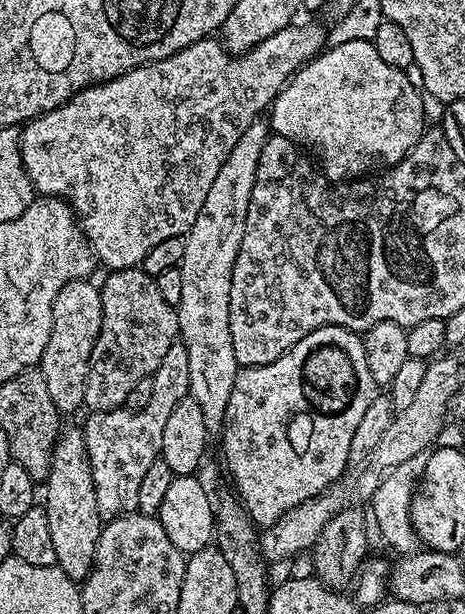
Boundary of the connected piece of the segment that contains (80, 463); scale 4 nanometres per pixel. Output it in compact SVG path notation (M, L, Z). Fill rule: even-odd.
M62 427L57 436L49 474L43 481L43 503L47 510L51 539L55 545L56 567L61 568L67 578L85 581L95 562L103 517L99 502L95 502L95 482L91 478L91 466L87 459L85 434L80 427Z

